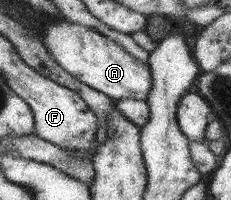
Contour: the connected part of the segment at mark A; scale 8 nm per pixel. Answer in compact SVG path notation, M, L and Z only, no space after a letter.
M60 18L58 22L46 28L41 40L50 58L82 84L113 101L122 98L146 100L152 85L148 65L130 56L118 43L98 33L96 29Z

